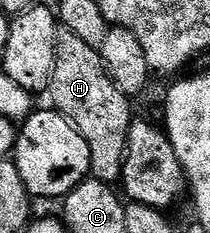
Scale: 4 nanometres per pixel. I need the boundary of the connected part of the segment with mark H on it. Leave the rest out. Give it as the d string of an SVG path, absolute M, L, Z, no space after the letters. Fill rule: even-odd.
M66 28L60 29L57 36L53 80L49 87L50 94L52 100L55 101L52 102L54 109L69 118L77 128L77 132L85 136L85 144L89 144L91 153L91 174L98 181L108 184L118 183L123 176L123 159L127 157L127 133L133 121L132 99L120 92L115 81L111 79L111 72L107 69L102 53L96 47L85 44L81 36L73 36L73 32L69 32Z

